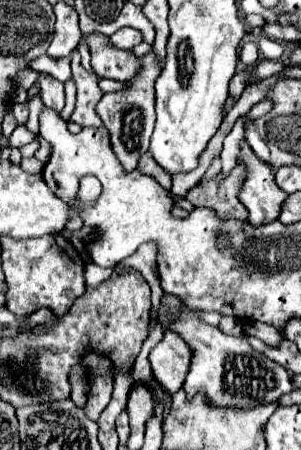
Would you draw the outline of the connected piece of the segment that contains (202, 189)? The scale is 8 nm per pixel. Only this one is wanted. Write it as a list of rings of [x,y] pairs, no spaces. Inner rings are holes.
[[[238,158],[236,166],[226,178],[218,174],[212,180],[202,180],[198,190],[188,192],[188,200],[194,206],[212,208],[224,220],[234,218],[248,222],[246,208],[242,202],[238,202],[238,188],[242,188],[242,180],[246,180],[246,164],[242,164],[242,158]]]

